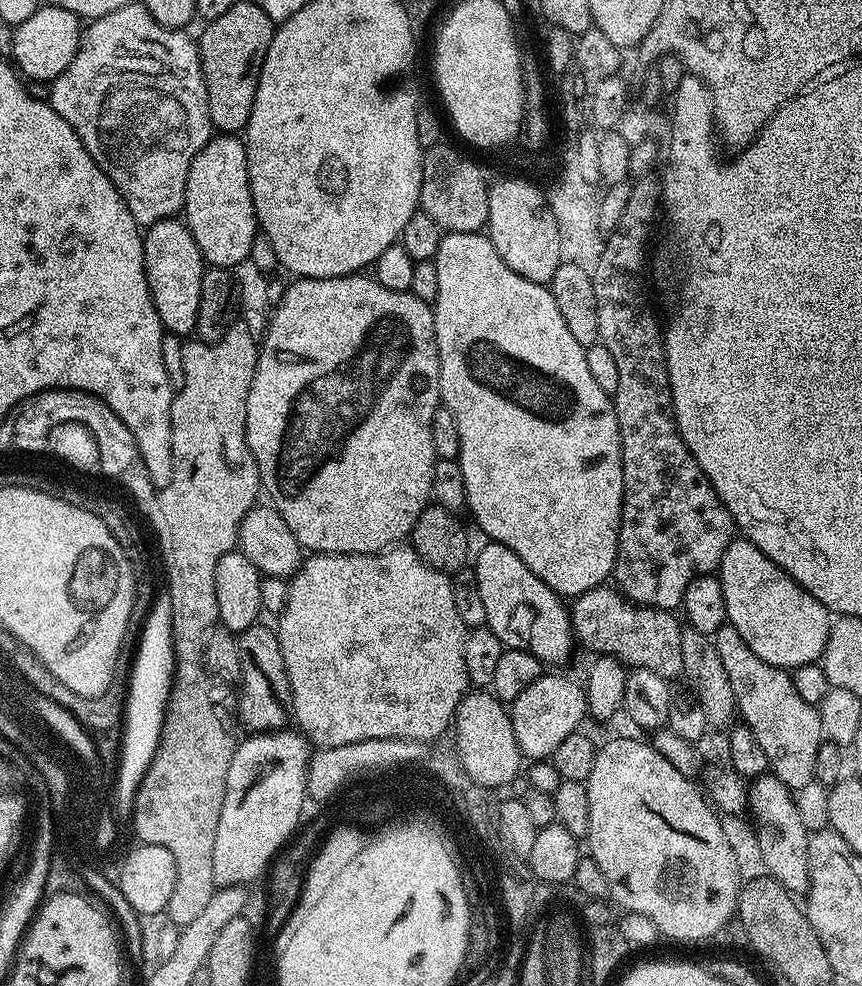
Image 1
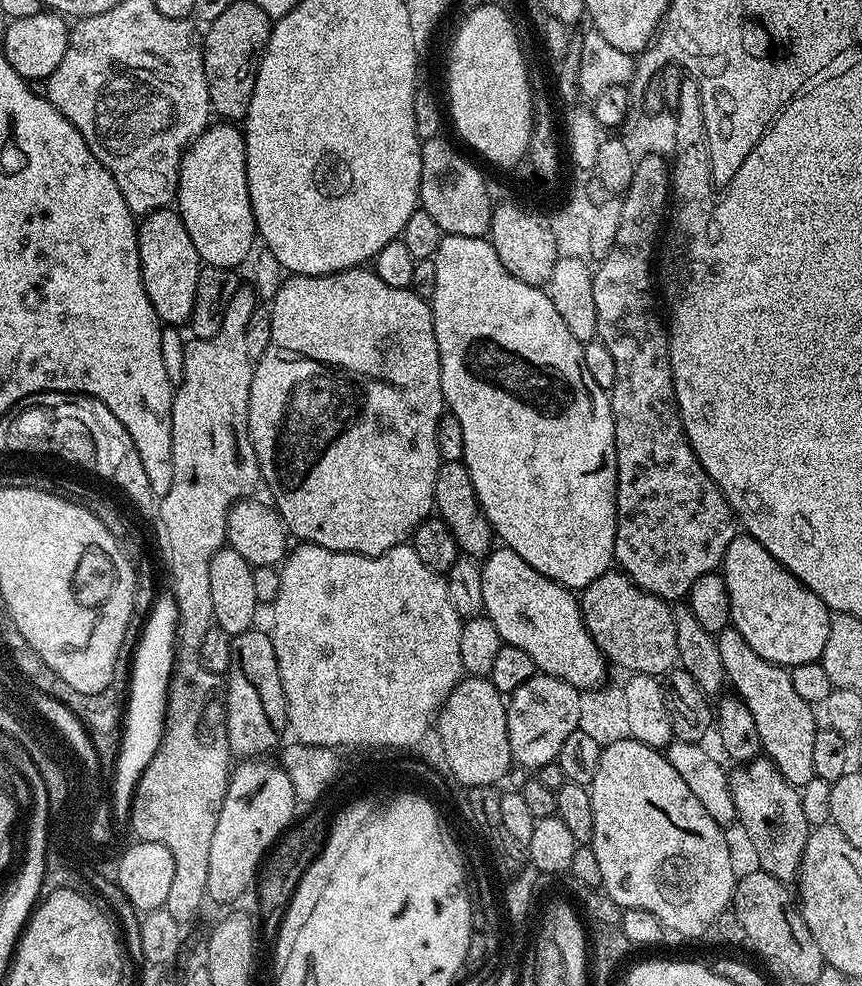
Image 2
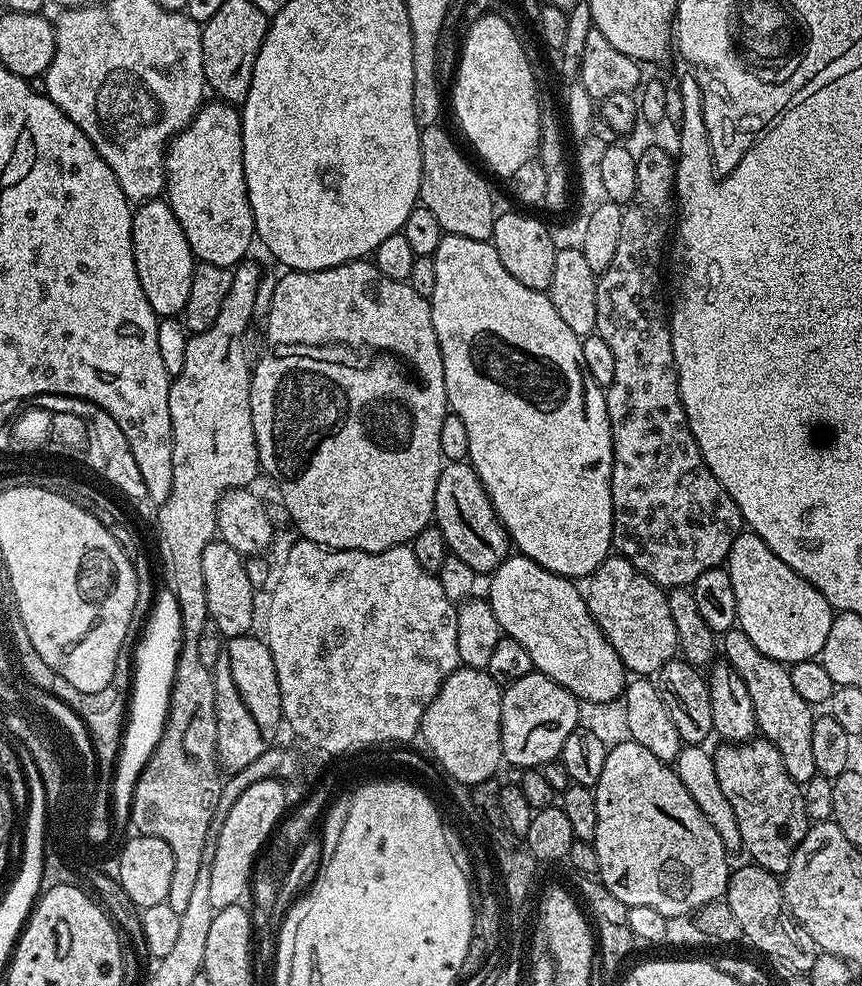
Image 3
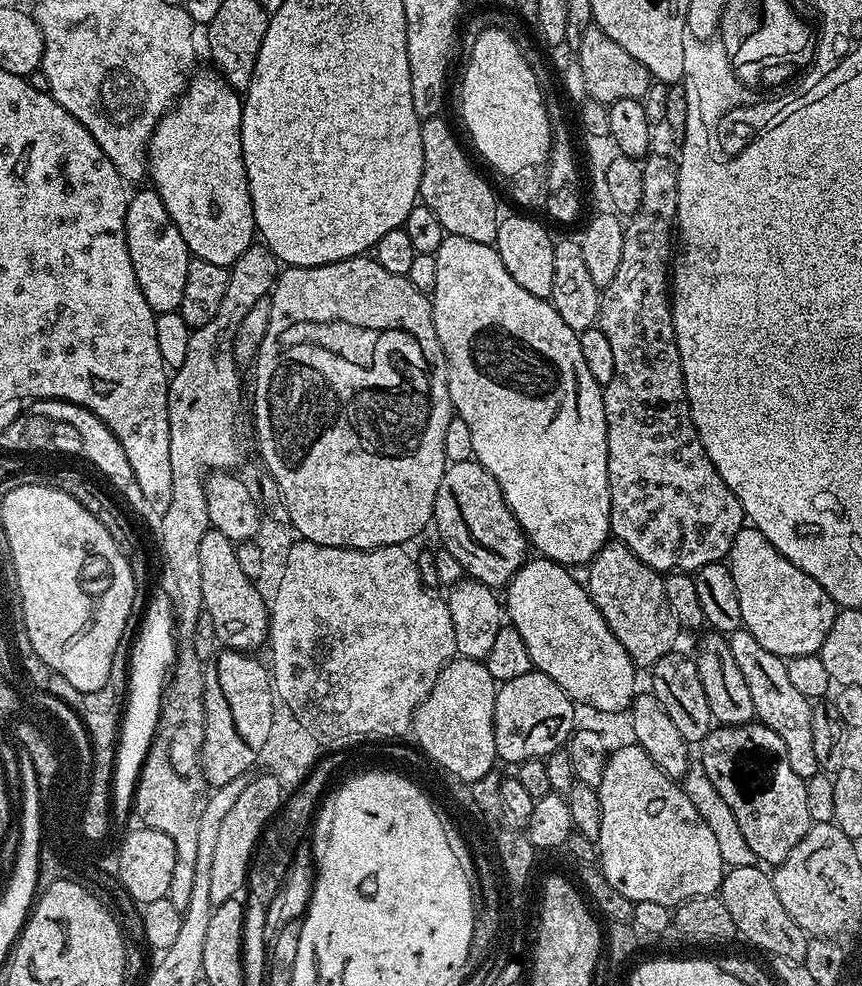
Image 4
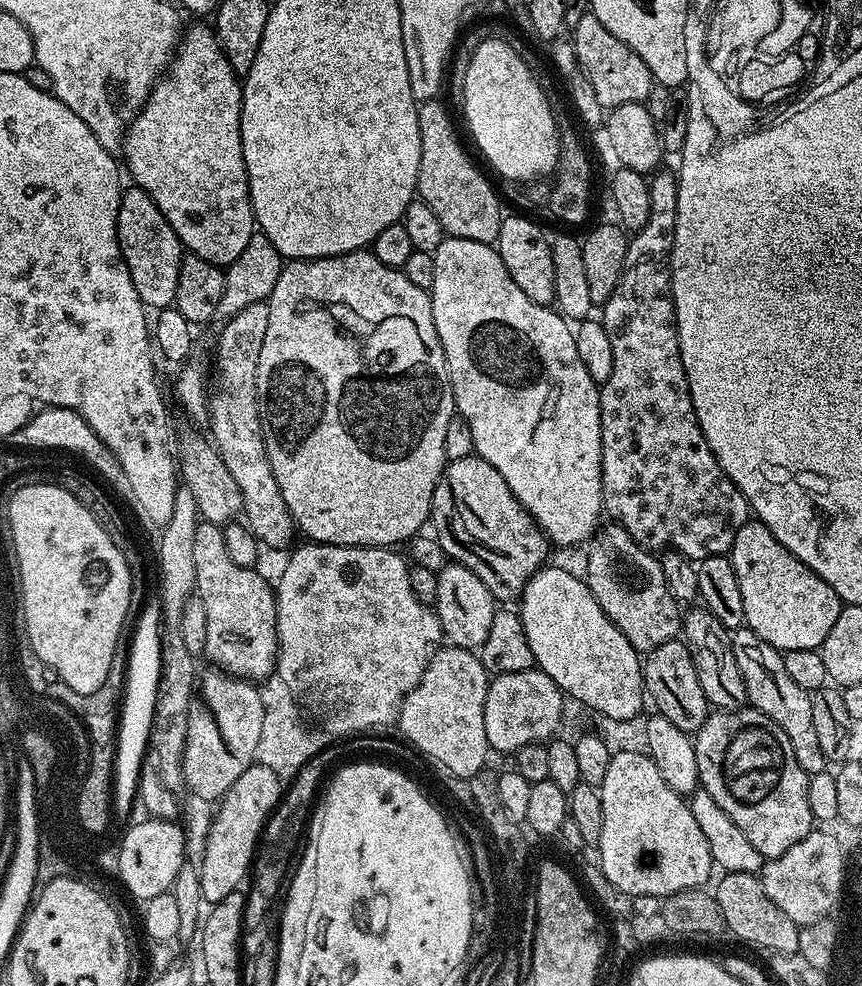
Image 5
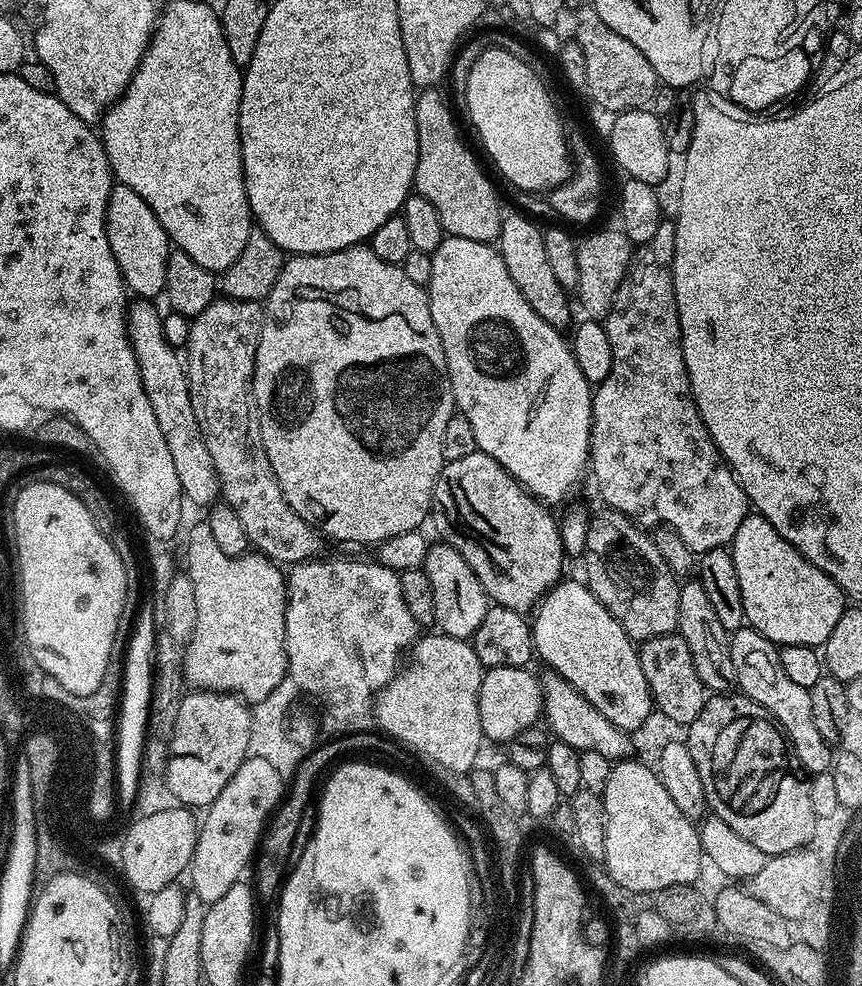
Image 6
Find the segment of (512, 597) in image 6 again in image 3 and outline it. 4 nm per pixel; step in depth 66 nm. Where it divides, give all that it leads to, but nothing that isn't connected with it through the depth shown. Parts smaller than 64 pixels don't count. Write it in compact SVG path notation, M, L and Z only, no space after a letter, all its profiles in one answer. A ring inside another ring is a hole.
M448 462L441 467L438 486L434 494L434 524L442 530L442 538L448 543L449 553L466 562L477 574L491 574L510 555L508 531L502 526L484 484L478 474L467 462Z

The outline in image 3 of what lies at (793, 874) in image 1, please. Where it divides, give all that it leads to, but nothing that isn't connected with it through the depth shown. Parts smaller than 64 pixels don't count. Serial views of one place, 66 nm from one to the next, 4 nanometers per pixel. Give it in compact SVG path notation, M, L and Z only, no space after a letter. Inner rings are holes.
M753 738L745 744L724 742L719 746L721 748L714 752L718 782L722 786L722 794L726 794L730 801L734 818L738 818L743 851L752 855L749 856L751 863L783 877L794 850L798 850L810 827L801 785L786 774L782 754L778 754L776 747L766 739Z

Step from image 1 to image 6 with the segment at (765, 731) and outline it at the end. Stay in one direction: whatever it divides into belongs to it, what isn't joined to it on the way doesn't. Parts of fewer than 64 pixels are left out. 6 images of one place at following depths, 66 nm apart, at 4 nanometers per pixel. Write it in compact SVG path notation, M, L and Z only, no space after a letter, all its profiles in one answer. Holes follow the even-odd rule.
M745 626L731 633L730 662L734 662L736 688L758 702L758 706L765 708L777 720L792 745L792 755L797 765L808 774L829 771L834 755L833 745L822 736L814 723L809 689L796 685L786 670L782 670L780 648L755 628Z

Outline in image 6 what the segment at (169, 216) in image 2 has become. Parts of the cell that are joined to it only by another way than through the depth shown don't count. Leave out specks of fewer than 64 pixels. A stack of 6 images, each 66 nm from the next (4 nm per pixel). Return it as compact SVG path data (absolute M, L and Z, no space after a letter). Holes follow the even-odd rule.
M116 184L112 190L112 196L108 199L106 210L106 234L110 242L110 250L114 254L114 262L118 262L118 270L124 277L125 285L140 298L156 298L166 289L166 270L168 269L168 254L170 241L162 222L130 190L130 186Z

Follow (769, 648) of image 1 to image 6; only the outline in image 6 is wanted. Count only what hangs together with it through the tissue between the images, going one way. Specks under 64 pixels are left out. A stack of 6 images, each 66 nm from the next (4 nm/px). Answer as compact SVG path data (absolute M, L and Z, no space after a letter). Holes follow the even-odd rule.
M750 514L742 522L740 532L734 534L730 545L734 570L738 570L738 586L742 590L742 606L745 621L756 631L763 634L777 646L785 644L811 644L823 646L826 638L830 638L830 630L838 626L838 618L846 610L846 593L836 585L818 566L811 564L770 522L765 516Z

